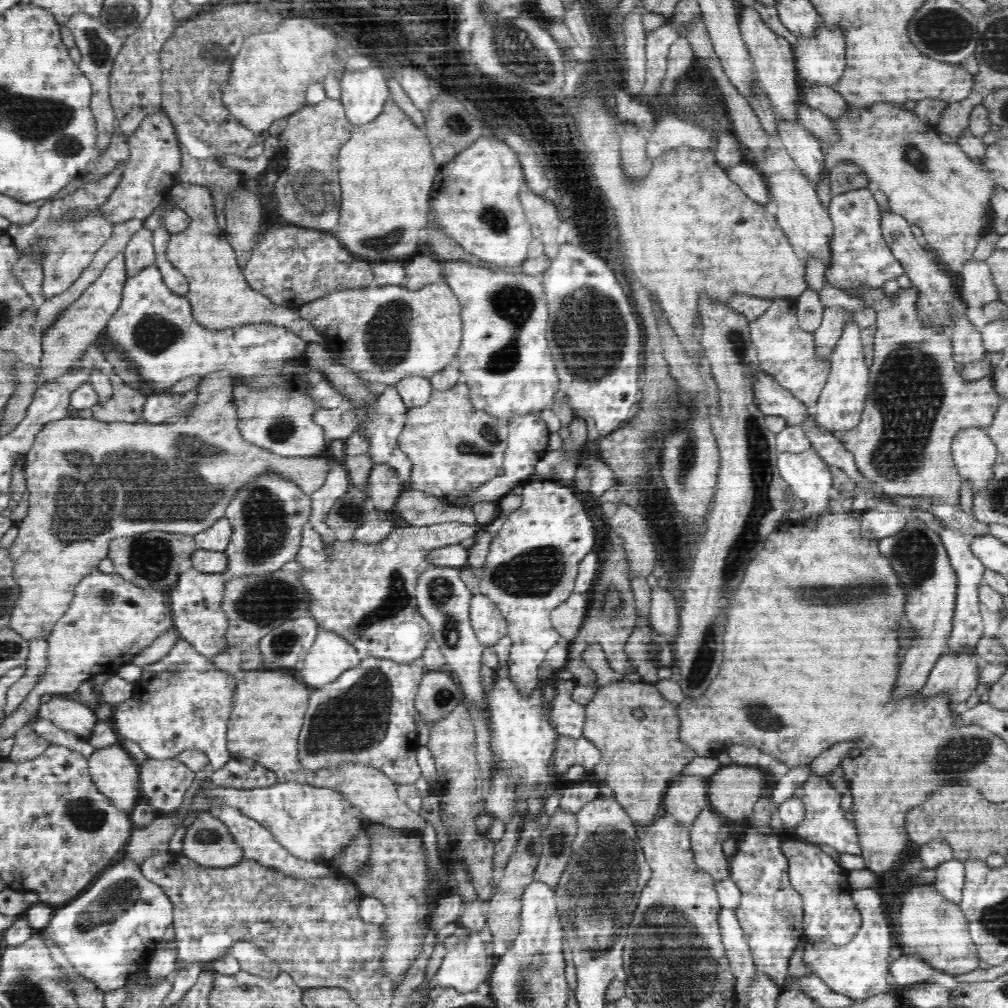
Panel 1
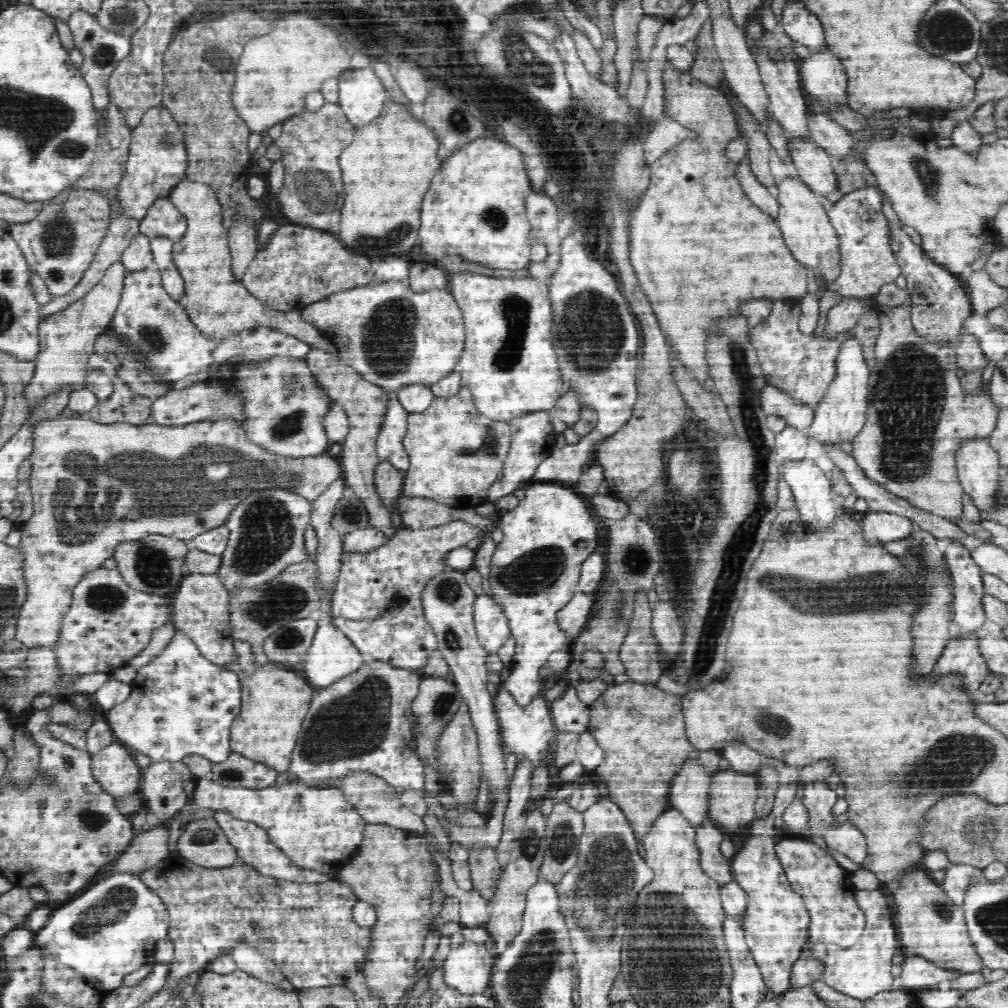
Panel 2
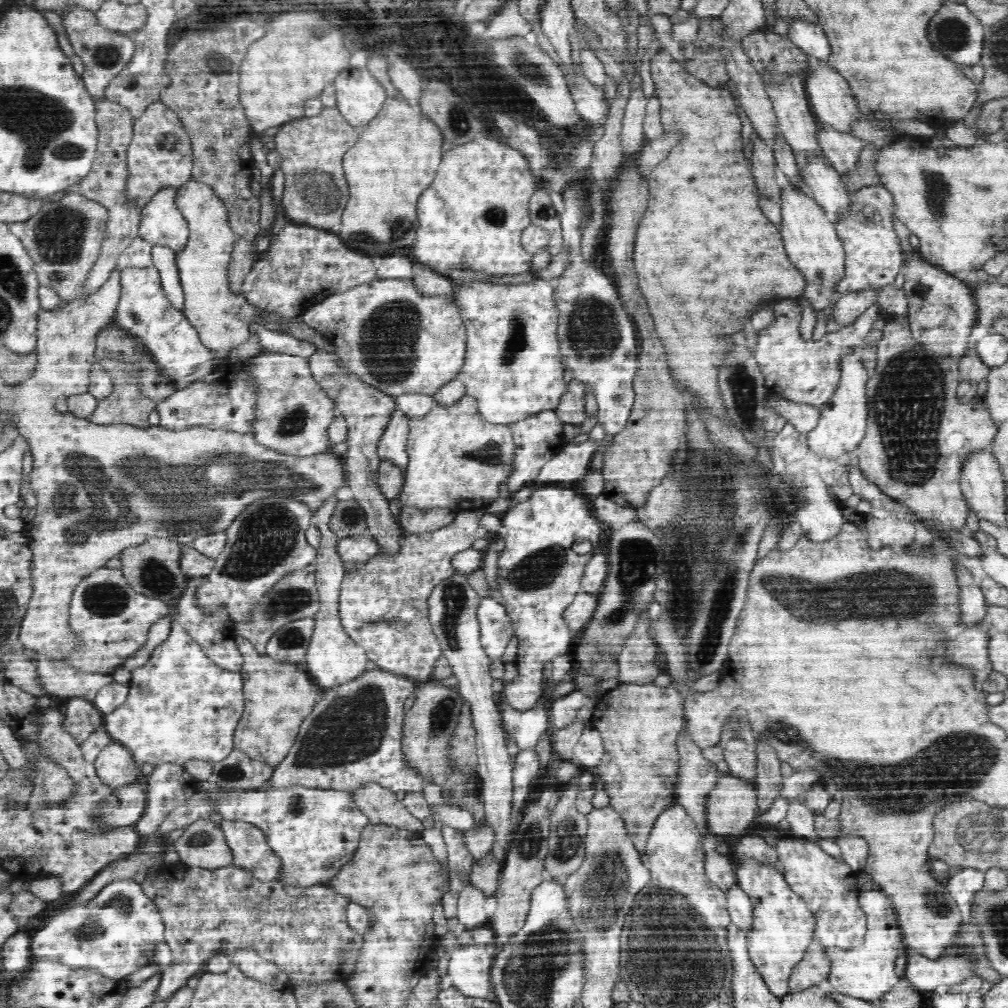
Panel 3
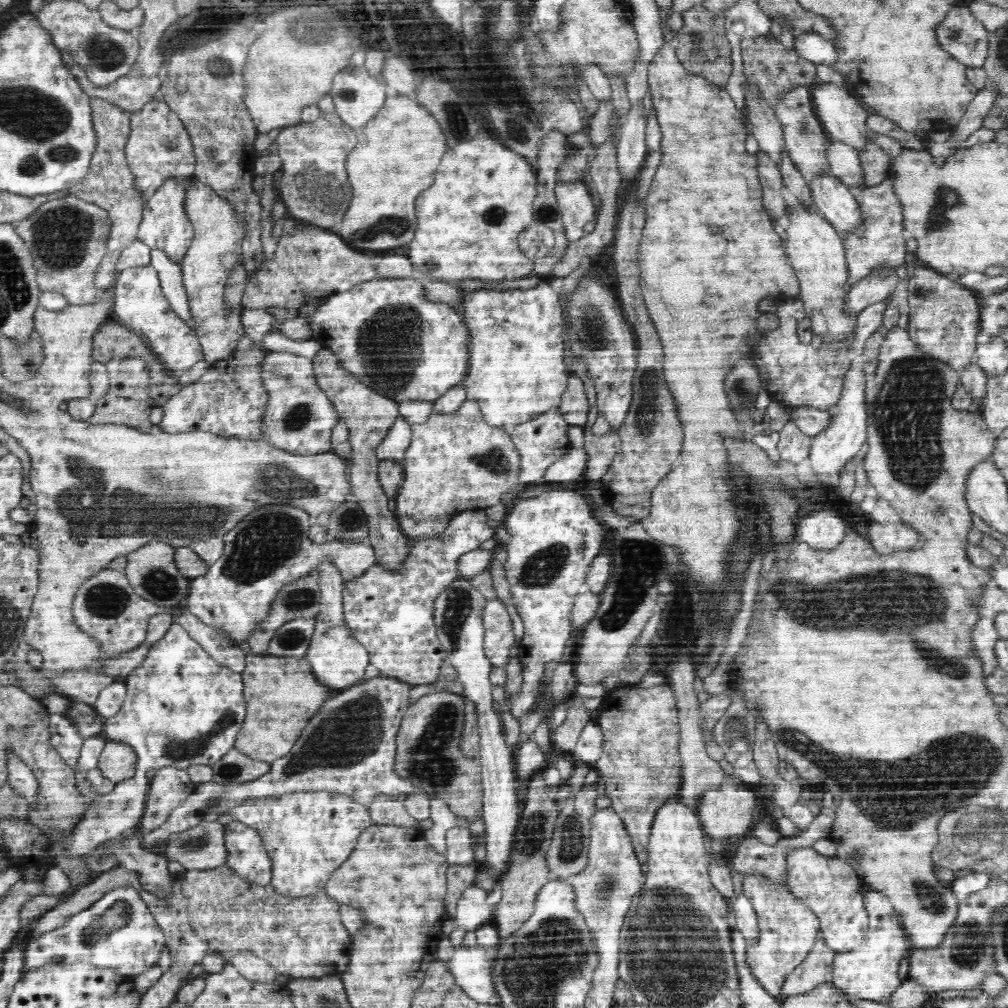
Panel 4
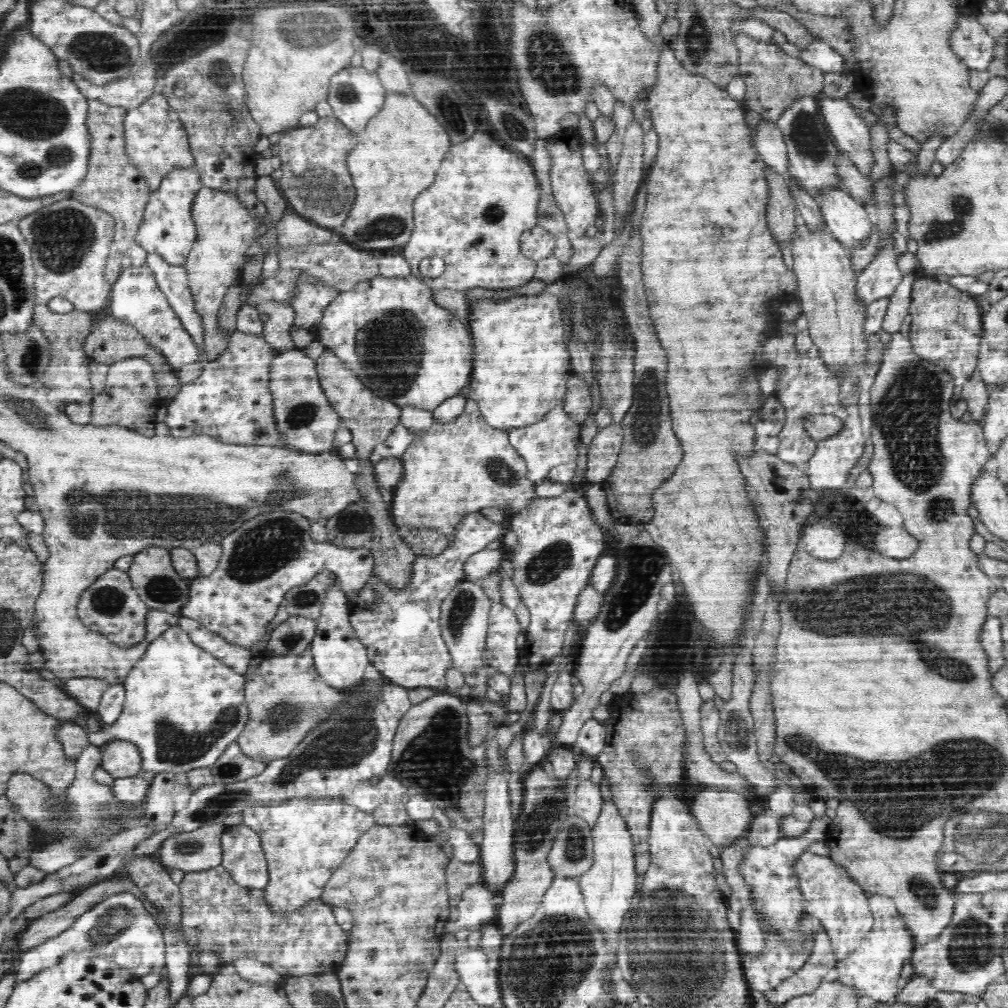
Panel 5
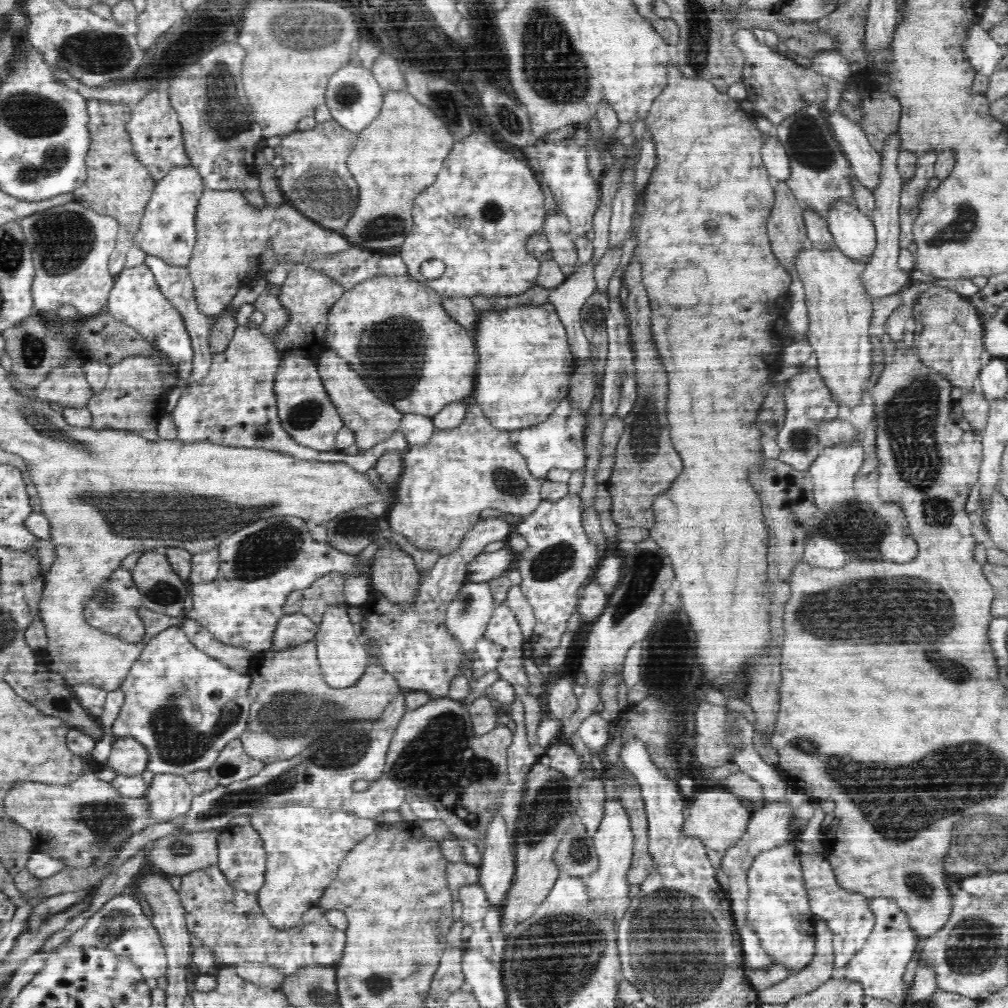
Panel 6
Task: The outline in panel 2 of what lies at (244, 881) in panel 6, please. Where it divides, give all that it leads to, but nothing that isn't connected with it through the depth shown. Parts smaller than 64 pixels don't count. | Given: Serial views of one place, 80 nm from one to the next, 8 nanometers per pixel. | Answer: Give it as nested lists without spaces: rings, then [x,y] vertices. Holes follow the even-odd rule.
[[[216,810],[213,818],[218,821],[218,824],[224,830],[224,835],[226,835],[226,839],[229,840],[230,845],[235,846],[238,863],[251,864],[256,870],[264,875],[270,875],[274,878],[286,879],[299,883],[303,883],[304,881],[316,882],[323,879],[319,872],[304,870],[303,868],[292,864],[288,856],[284,855],[282,850],[270,842],[268,833],[266,833],[264,828],[258,826],[258,824],[250,821],[238,820],[223,810]]]

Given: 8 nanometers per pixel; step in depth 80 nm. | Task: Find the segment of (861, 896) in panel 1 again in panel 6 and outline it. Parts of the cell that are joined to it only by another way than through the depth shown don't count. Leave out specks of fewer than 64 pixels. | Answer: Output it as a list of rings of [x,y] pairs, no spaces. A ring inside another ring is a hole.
[[[882,896],[871,898],[869,909],[875,916],[875,926],[865,945],[844,966],[847,969],[844,980],[859,982],[865,995],[886,999],[900,1006],[907,1000],[908,995],[909,986],[903,980],[906,965],[916,958],[921,940],[911,928],[908,916],[898,908],[894,899]]]

